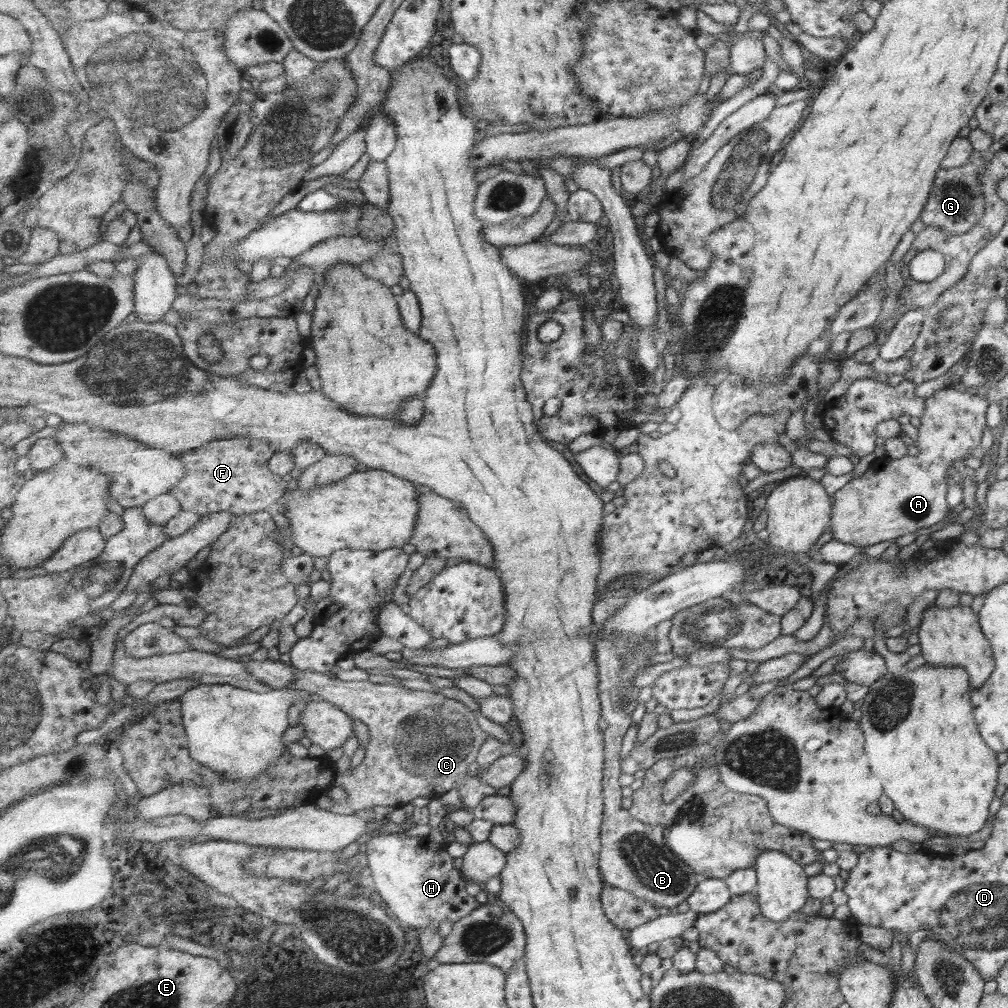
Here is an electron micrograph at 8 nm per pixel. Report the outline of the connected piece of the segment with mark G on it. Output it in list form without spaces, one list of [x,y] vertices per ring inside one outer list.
[[[973,152],[966,164],[951,169],[940,169],[935,174],[926,204],[919,216],[925,227],[939,228],[951,235],[963,234],[982,220],[986,199],[981,195],[980,175],[986,170],[988,161],[987,156]]]

